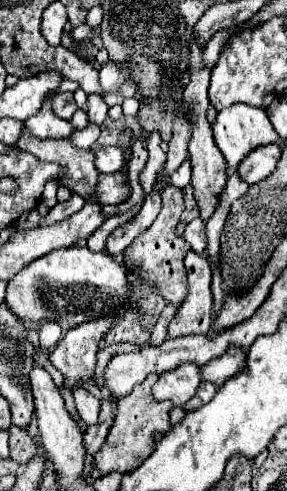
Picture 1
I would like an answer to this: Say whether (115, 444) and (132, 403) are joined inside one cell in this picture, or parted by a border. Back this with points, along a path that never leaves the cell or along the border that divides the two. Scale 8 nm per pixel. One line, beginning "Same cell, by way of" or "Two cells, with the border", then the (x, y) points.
Same cell, by way of (123, 422)

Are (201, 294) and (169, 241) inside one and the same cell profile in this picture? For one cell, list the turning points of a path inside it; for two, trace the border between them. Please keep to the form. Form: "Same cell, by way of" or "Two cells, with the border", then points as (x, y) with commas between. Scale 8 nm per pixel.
Two cells, with the border (179, 305), (185, 301), (188, 294), (188, 278), (184, 259), (190, 249)

